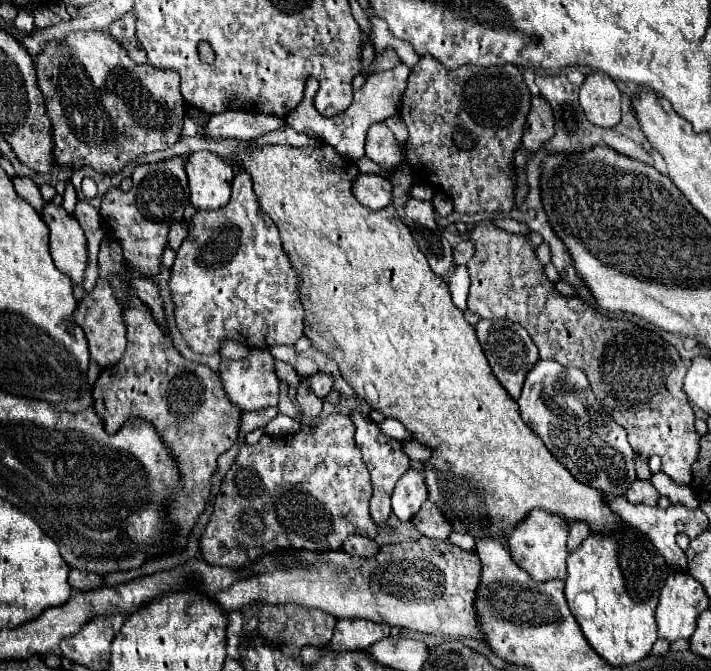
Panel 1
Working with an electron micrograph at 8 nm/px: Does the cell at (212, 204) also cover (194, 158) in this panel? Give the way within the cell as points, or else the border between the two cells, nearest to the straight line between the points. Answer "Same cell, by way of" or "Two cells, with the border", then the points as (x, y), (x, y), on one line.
Same cell, by way of (209, 201), (208, 185)

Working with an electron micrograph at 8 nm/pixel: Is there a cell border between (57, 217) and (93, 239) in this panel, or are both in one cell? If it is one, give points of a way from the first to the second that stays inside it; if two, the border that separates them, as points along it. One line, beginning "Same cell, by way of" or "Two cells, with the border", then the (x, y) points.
Two cells, with the border (73, 215), (79, 221), (87, 239), (87, 269), (80, 287)

